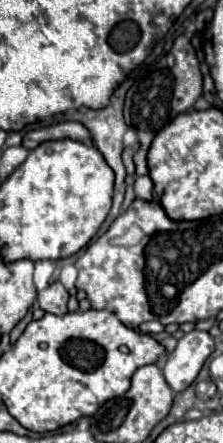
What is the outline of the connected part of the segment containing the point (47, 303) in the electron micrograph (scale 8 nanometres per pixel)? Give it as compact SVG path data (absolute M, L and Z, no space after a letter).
M52 283L44 291L38 293L38 305L46 313L54 315L66 315L68 313L68 291L62 287L62 283Z

